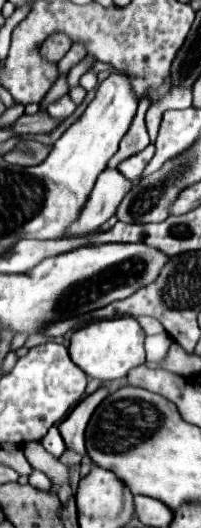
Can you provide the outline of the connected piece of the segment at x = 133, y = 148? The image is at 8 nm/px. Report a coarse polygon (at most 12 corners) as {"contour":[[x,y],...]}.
{"contour":[[143,99],[131,121],[129,133],[121,139],[119,151],[109,161],[116,168],[123,159],[149,145]]}

